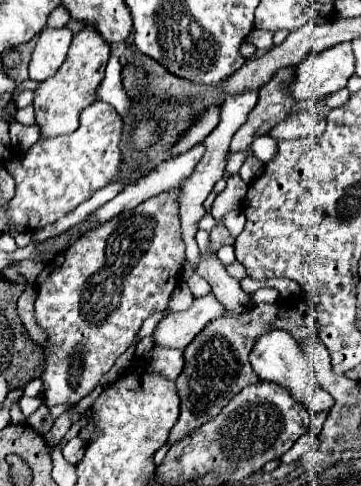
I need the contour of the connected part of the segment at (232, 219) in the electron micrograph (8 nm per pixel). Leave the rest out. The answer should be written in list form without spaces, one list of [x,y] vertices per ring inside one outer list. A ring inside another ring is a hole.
[[[232,210],[232,212],[228,212],[226,218],[224,218],[224,226],[230,230],[230,234],[232,234],[234,238],[238,238],[240,232],[244,230],[244,212],[242,212],[242,210]]]

